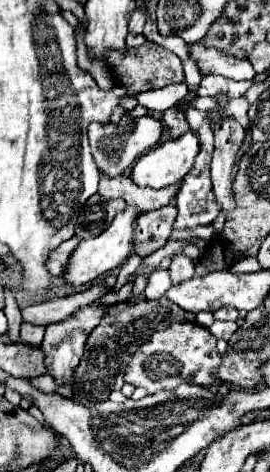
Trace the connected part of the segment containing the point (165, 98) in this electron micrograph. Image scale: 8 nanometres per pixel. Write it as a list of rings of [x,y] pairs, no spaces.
[[[169,84],[165,88],[157,88],[145,94],[139,94],[137,100],[141,106],[145,106],[151,112],[165,112],[167,108],[175,106],[179,100],[183,100],[187,96],[187,84]]]

